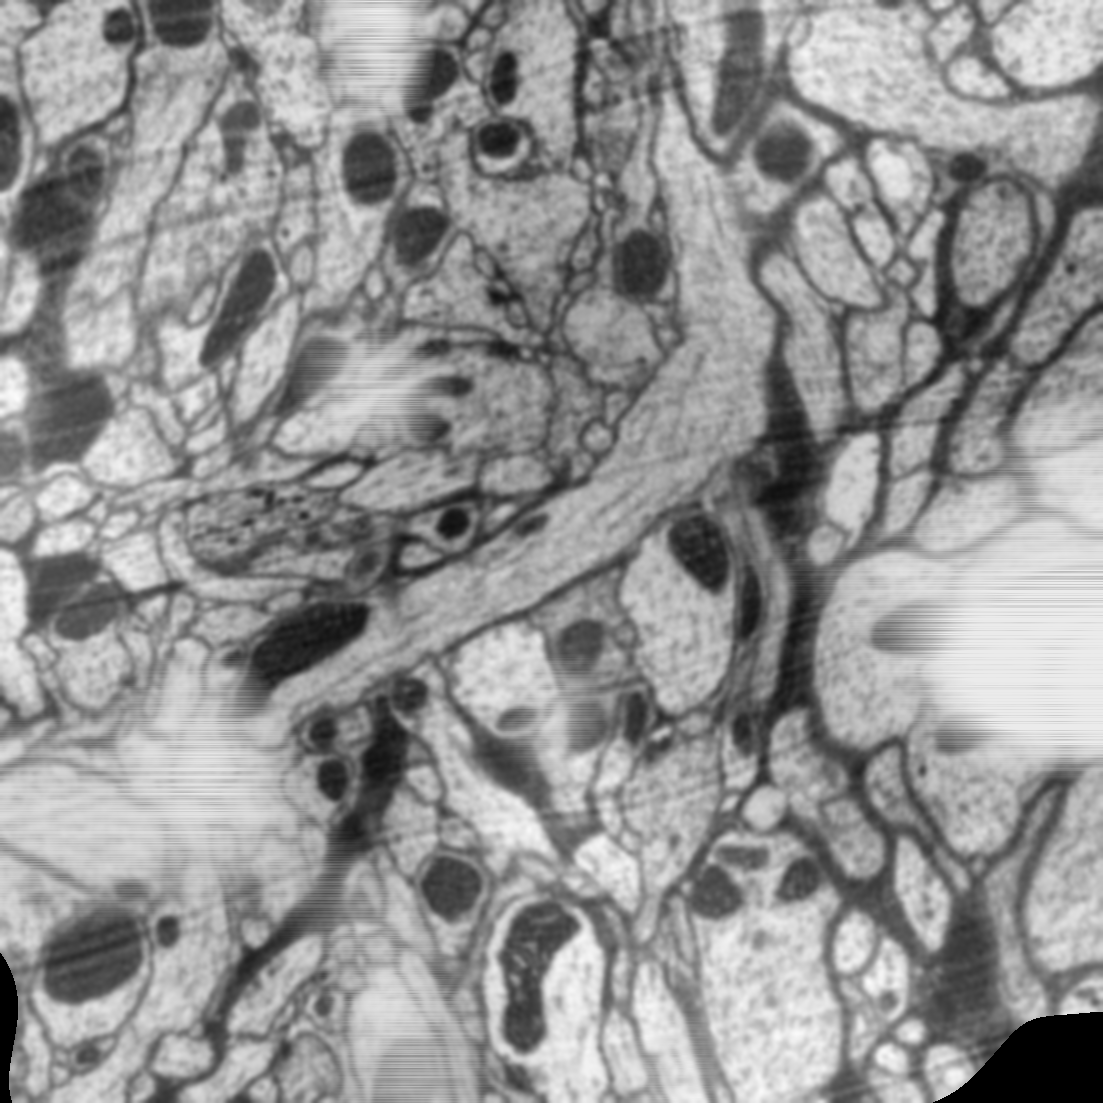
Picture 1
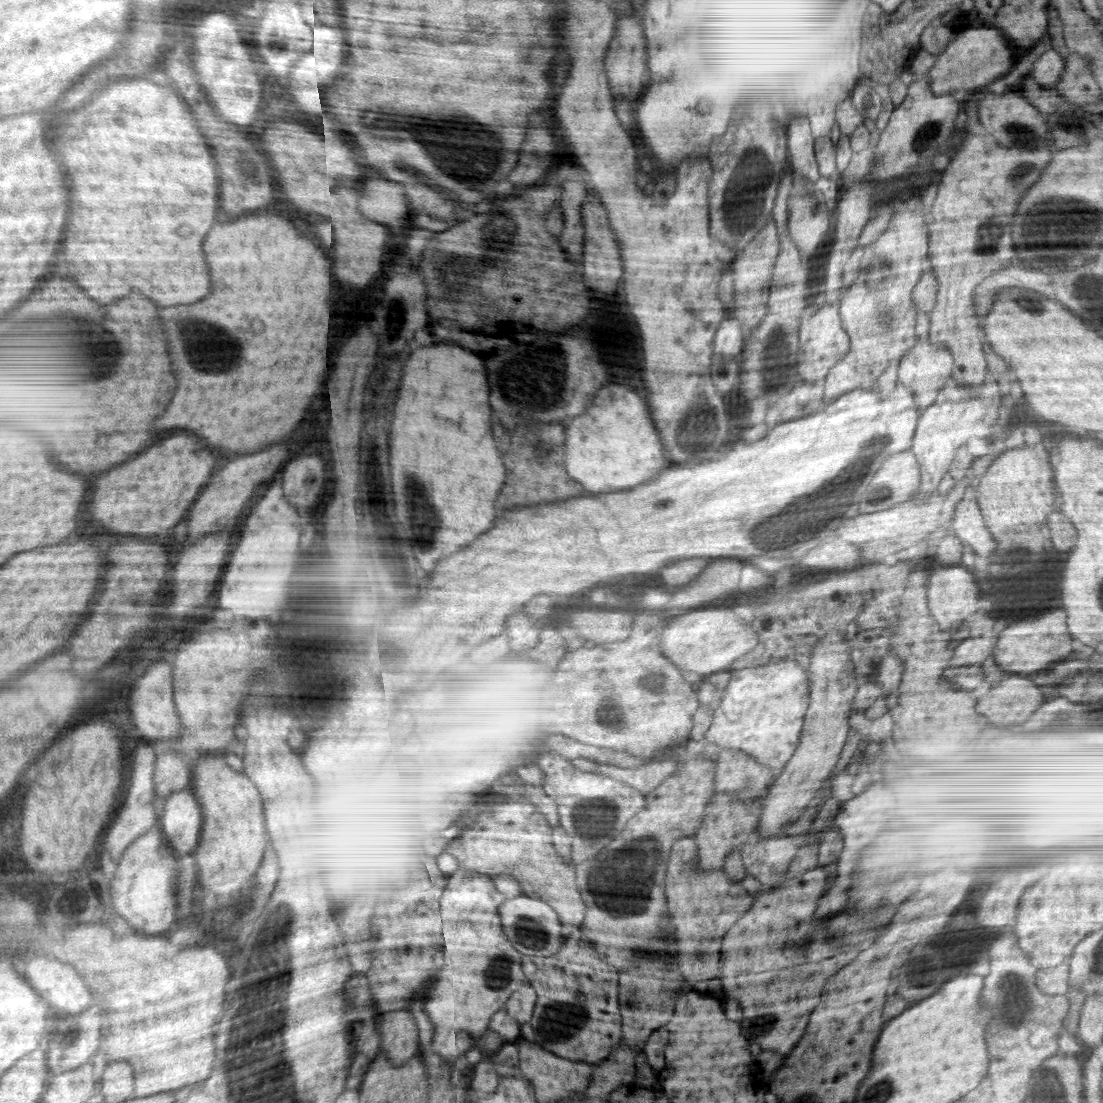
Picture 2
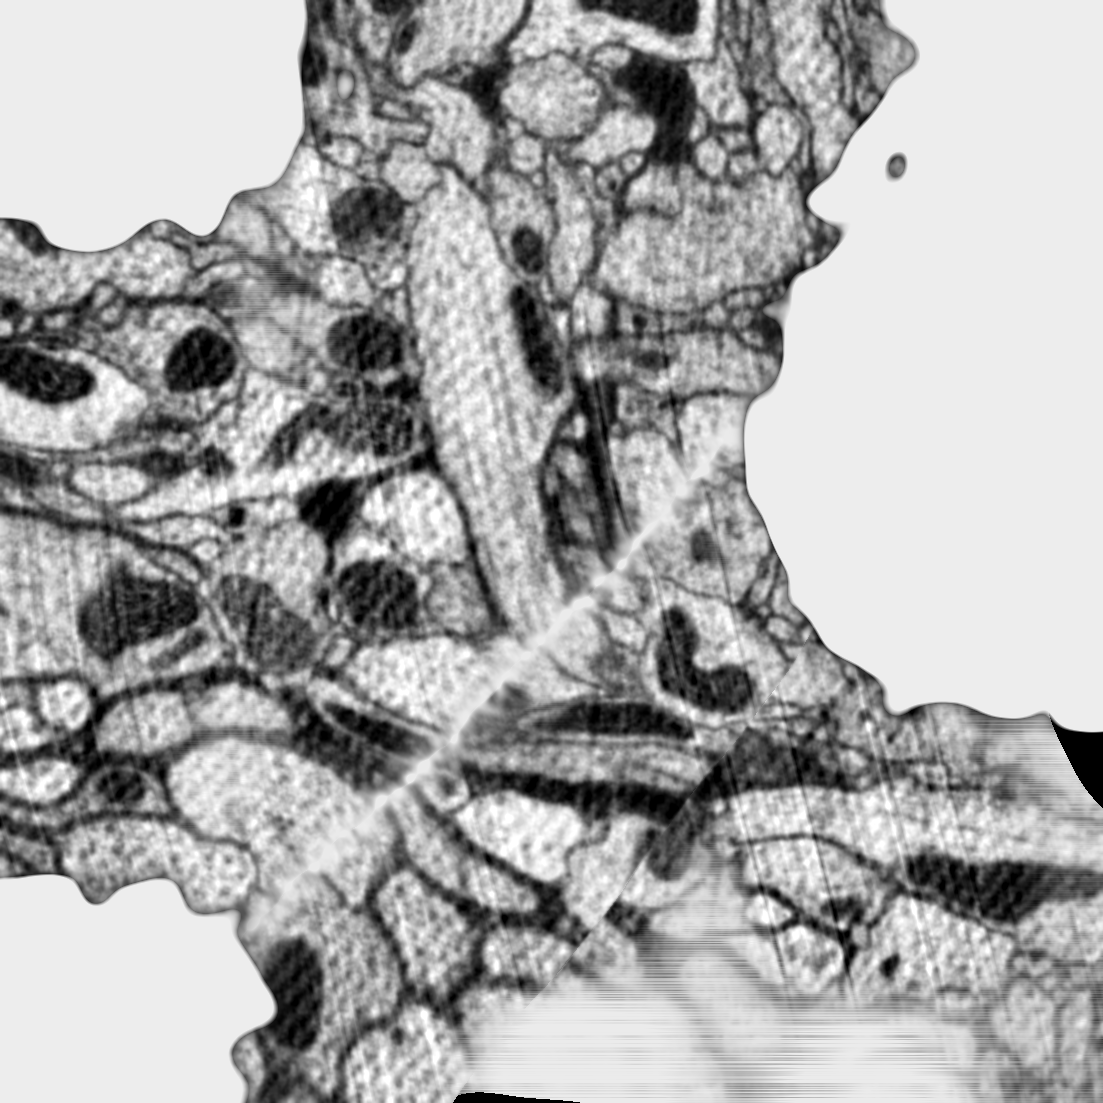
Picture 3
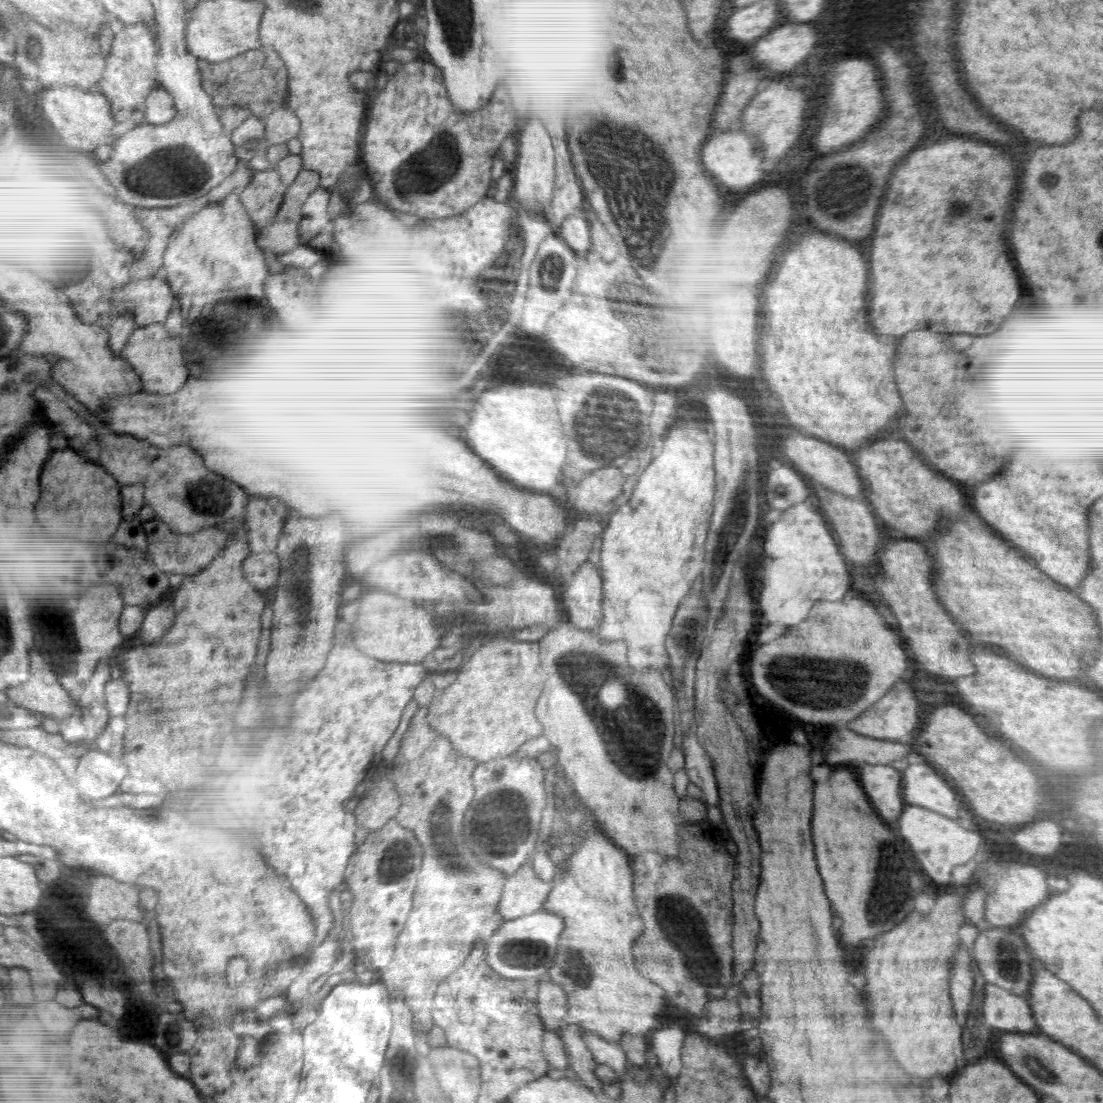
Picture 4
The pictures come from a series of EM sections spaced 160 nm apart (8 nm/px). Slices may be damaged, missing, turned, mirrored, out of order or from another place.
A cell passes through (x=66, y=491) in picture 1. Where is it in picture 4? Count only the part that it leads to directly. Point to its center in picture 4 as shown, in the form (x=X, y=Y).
(x=96, y=776)

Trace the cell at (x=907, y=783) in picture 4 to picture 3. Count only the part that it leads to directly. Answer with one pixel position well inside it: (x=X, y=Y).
(x=756, y=949)

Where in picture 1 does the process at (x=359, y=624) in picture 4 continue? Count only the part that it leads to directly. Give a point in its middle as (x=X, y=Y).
(x=411, y=483)

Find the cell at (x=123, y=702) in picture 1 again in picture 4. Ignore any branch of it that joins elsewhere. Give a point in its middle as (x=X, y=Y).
(x=185, y=554)

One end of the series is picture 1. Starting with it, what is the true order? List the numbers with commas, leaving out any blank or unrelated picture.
1, 2, 3, 4

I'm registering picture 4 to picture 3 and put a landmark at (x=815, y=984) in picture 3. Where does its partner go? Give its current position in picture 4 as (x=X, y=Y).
(x=968, y=854)

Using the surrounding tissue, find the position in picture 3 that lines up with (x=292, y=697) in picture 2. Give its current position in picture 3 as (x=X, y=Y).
(x=651, y=830)

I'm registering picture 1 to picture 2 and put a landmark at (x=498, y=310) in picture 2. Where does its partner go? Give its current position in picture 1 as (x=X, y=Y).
(x=657, y=751)

